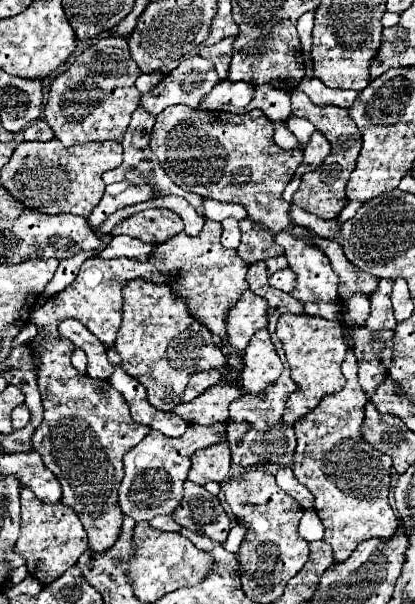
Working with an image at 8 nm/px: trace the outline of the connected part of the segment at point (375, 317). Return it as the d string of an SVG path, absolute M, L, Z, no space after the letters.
M381 280L379 288L371 294L371 316L365 324L367 330L393 330L397 320L391 310L391 290L393 280Z

